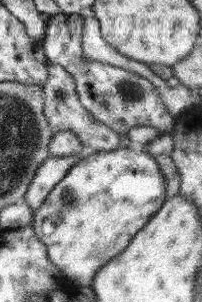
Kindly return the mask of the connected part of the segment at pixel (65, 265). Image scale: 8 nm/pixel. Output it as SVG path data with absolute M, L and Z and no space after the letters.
M118 147L111 151L88 151L76 161L65 177L51 190L34 211L32 228L47 248L50 262L60 271L67 286L93 285L94 275L110 259L121 253L131 238L153 217L166 200L167 182L159 164L148 152Z

